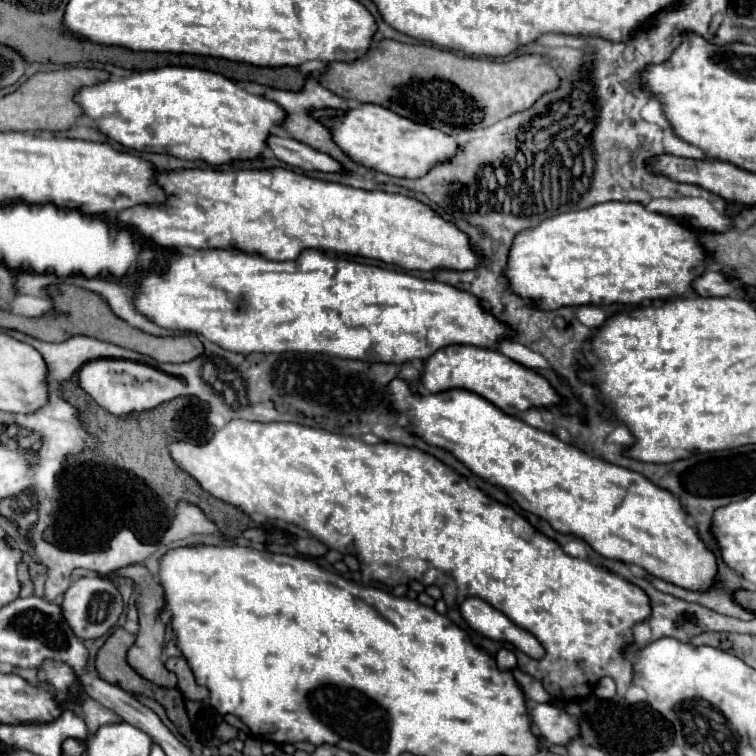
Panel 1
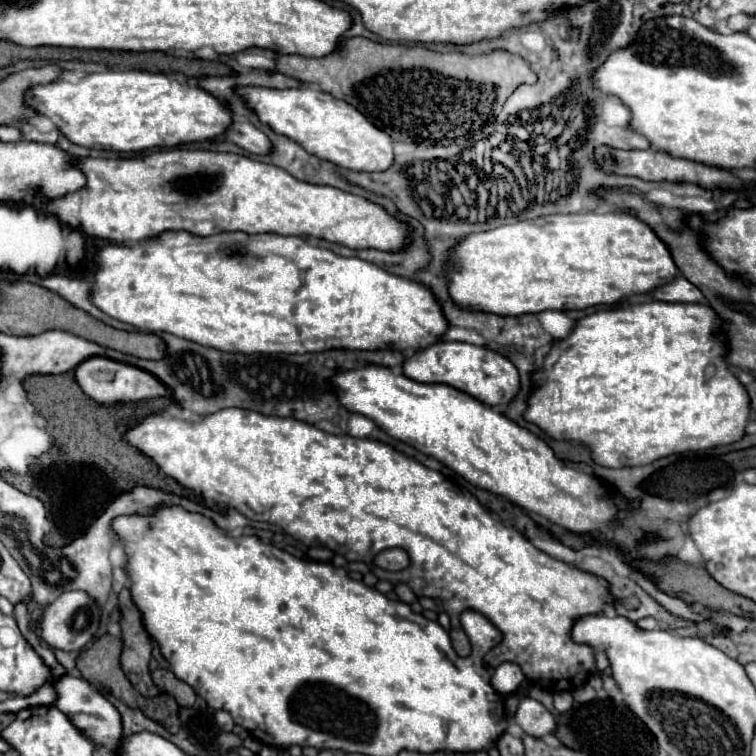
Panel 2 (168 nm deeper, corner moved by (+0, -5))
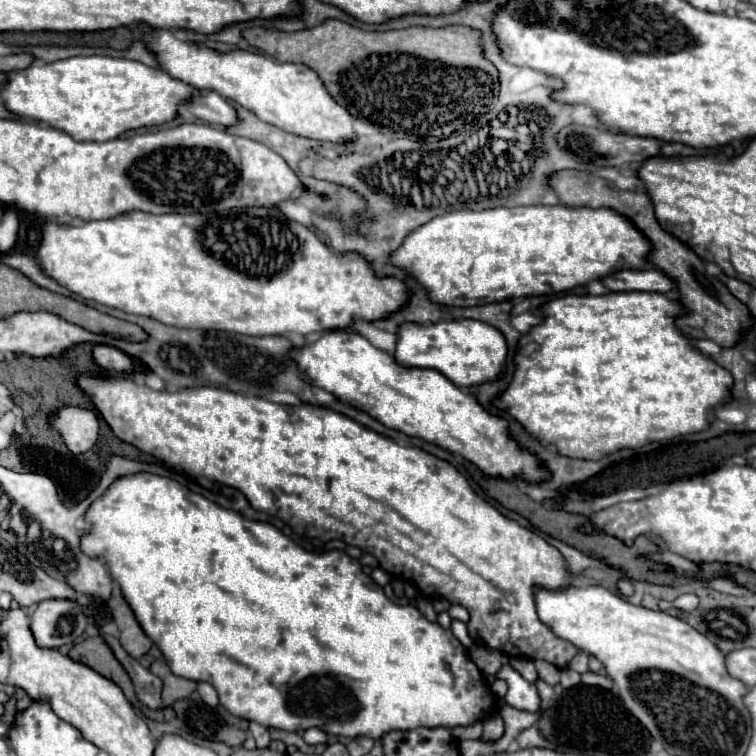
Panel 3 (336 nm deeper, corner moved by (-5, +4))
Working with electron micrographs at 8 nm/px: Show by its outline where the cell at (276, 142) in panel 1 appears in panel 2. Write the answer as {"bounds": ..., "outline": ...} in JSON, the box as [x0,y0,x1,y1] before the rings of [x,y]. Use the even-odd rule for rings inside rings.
{"bounds":[227,121,273,155],"outline":[[[235,121],[227,131],[227,139],[231,143],[239,145],[241,149],[255,153],[255,155],[269,155],[273,151],[269,137],[251,123],[237,123]]]}

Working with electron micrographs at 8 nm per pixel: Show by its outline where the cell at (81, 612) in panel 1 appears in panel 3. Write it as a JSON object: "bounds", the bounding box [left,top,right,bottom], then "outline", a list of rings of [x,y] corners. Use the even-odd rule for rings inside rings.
{"bounds":[30,600,86,648],"outline":[[[44,600],[30,618],[30,630],[40,648],[72,644],[84,634],[86,626],[86,606],[72,600]]]}

